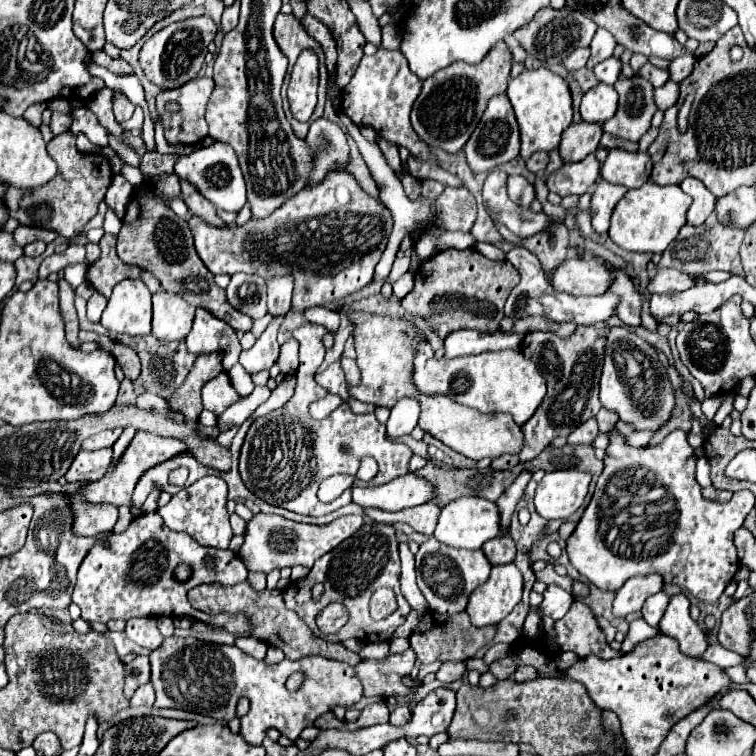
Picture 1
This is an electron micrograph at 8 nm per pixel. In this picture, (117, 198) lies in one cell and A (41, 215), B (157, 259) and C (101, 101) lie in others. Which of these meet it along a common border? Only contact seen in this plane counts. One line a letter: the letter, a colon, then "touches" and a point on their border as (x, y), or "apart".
A: touches (108, 187)
B: touches (128, 202)
C: apart

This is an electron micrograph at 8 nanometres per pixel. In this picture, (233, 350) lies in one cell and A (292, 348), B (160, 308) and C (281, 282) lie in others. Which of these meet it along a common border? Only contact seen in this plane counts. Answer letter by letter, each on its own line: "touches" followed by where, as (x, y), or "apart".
A: apart
B: touches (191, 325)
C: apart

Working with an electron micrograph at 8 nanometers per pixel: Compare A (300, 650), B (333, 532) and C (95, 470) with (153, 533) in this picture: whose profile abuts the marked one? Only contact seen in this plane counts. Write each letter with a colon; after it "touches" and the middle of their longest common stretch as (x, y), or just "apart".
A: touches (222, 612)
B: touches (242, 561)
C: apart

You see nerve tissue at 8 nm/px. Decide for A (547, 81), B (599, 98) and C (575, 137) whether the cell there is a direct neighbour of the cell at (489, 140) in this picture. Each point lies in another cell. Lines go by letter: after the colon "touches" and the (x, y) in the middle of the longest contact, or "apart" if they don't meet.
A: touches (516, 121)
B: apart
C: apart

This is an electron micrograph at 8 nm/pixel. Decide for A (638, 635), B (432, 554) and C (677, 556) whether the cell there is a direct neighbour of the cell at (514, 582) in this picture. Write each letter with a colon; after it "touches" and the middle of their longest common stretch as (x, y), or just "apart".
A: apart
B: touches (477, 587)
C: apart

